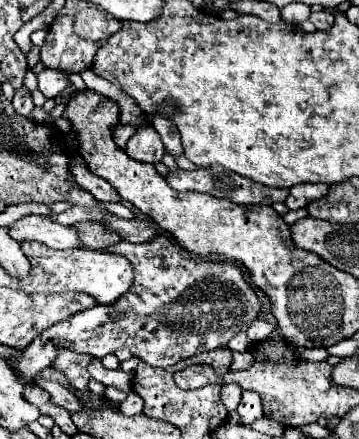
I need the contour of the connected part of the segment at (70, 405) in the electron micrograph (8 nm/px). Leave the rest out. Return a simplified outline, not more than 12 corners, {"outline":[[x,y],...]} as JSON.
{"outline":[[44,377],[36,385],[50,393],[52,403],[66,411],[80,411],[82,405],[74,393],[58,381]]}

